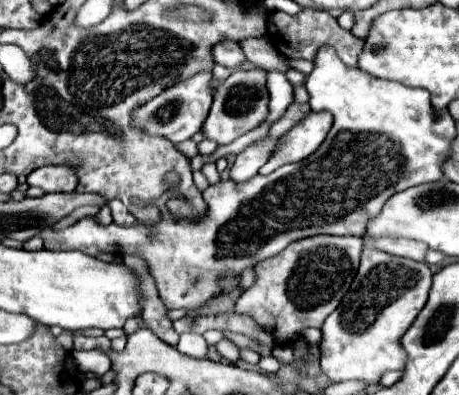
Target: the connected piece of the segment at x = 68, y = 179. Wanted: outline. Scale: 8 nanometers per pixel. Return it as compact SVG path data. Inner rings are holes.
M47 165L47 167L39 167L33 173L29 173L27 183L35 185L35 187L41 187L45 193L75 191L77 175L75 175L75 171L71 167Z

